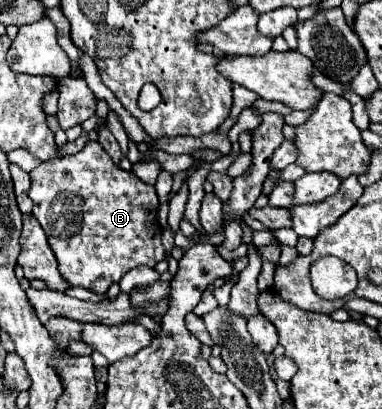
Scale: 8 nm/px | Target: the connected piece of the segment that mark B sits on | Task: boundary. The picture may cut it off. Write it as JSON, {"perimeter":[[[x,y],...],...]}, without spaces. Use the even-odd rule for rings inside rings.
{"perimeter":[[[88,140],[86,146],[66,158],[52,158],[40,162],[32,172],[32,186],[28,196],[34,202],[34,216],[44,228],[48,236],[48,244],[58,260],[60,274],[68,280],[70,286],[82,286],[96,294],[106,294],[110,284],[120,282],[120,278],[140,266],[152,266],[164,258],[164,248],[160,242],[162,228],[156,220],[156,208],[158,208],[158,196],[152,184],[142,182],[134,172],[122,170],[116,166],[108,152],[96,142]]]}

